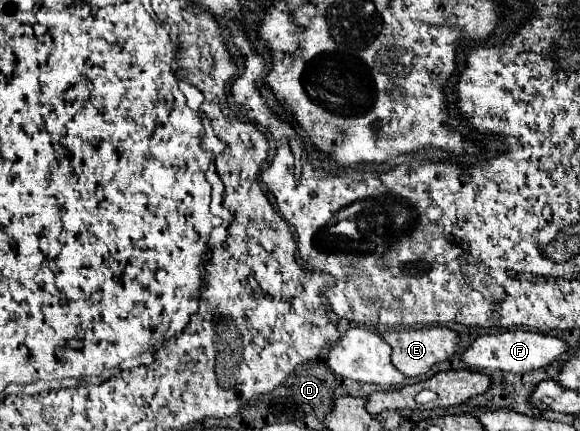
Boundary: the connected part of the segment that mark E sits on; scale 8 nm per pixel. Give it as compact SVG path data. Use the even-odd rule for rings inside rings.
M431 326L431 328L409 328L409 330L397 328L391 332L385 332L383 340L393 348L391 362L399 372L403 372L405 376L421 376L421 374L427 374L431 366L435 366L437 362L443 362L455 354L459 336L449 328Z

